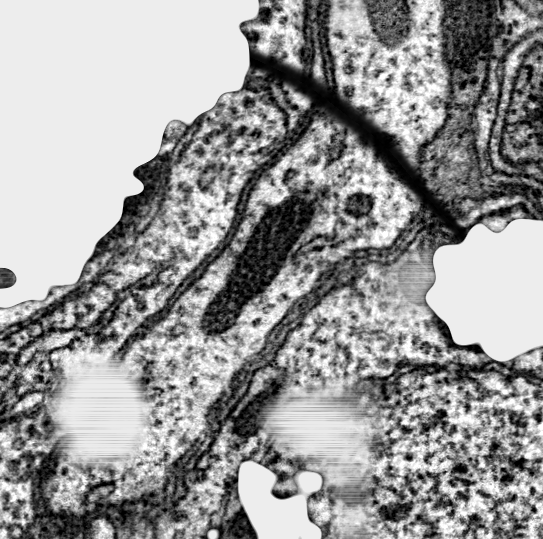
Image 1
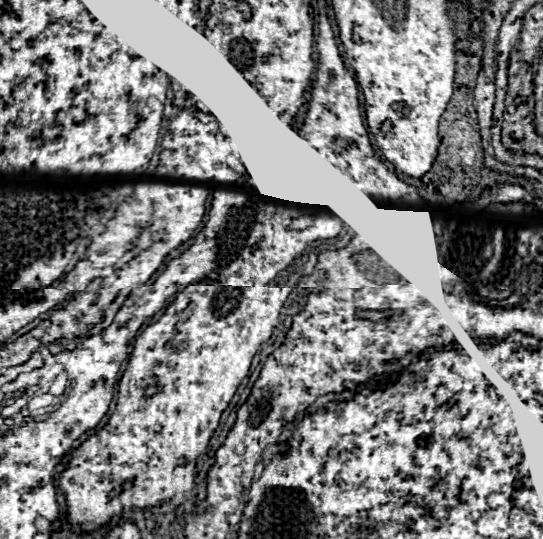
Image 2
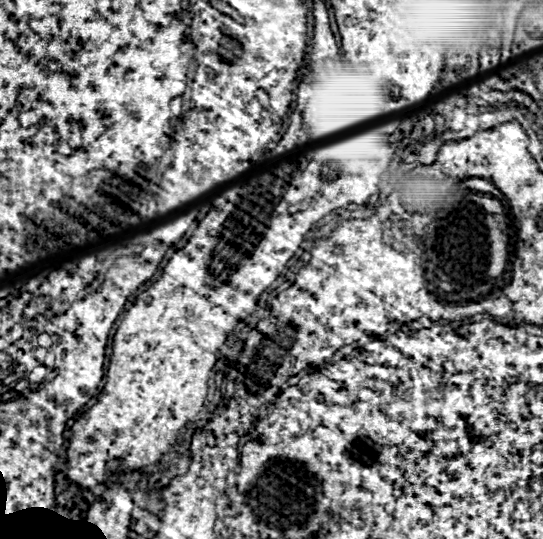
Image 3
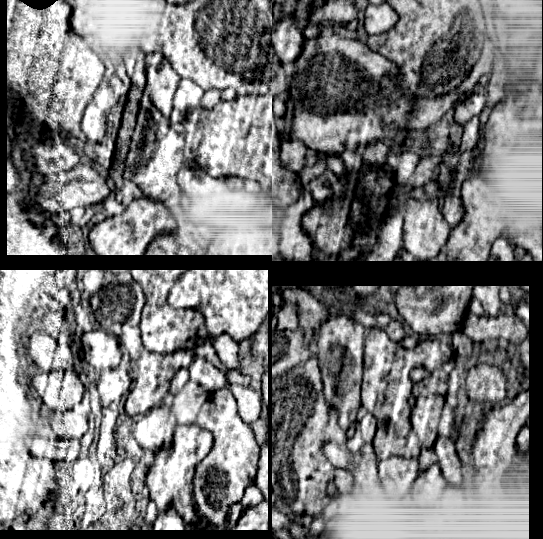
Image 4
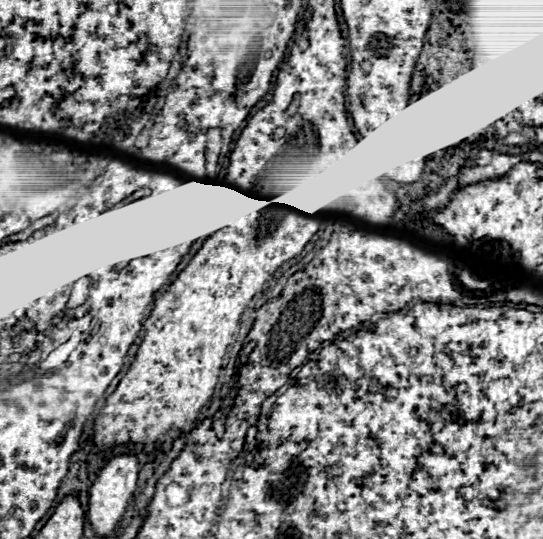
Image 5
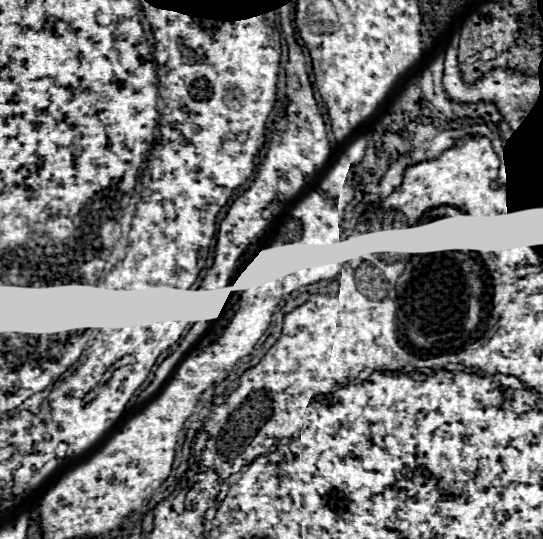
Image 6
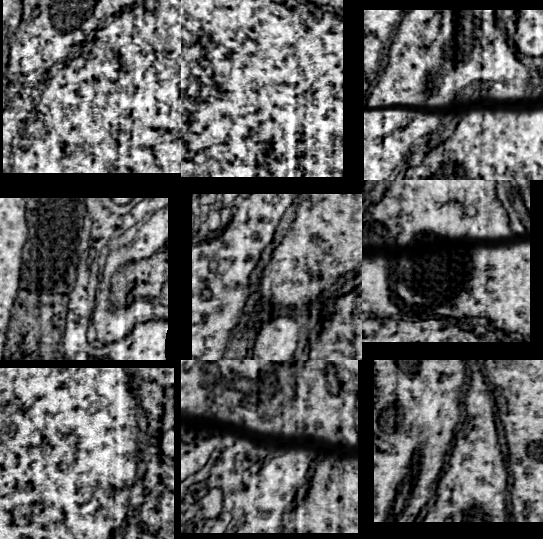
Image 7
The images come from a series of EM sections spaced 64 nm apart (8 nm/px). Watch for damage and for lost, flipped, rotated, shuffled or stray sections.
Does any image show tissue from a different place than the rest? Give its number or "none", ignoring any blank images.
4

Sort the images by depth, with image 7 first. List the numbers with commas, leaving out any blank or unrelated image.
7, 5, 6, 3, 1, 2

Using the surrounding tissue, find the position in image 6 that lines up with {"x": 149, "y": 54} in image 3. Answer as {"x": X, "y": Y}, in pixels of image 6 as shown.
{"x": 122, "y": 96}

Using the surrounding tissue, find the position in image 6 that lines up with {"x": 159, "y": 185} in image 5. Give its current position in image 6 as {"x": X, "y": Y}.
{"x": 143, "y": 350}

